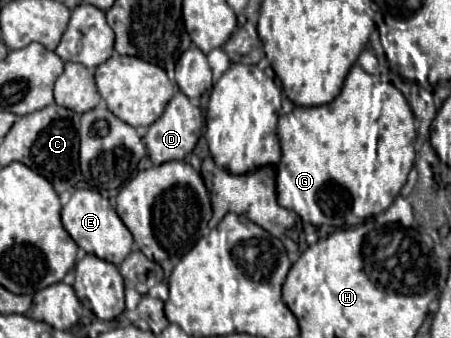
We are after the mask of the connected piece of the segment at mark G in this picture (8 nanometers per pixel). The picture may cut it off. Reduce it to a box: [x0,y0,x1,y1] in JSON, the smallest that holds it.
[277,64,415,228]

